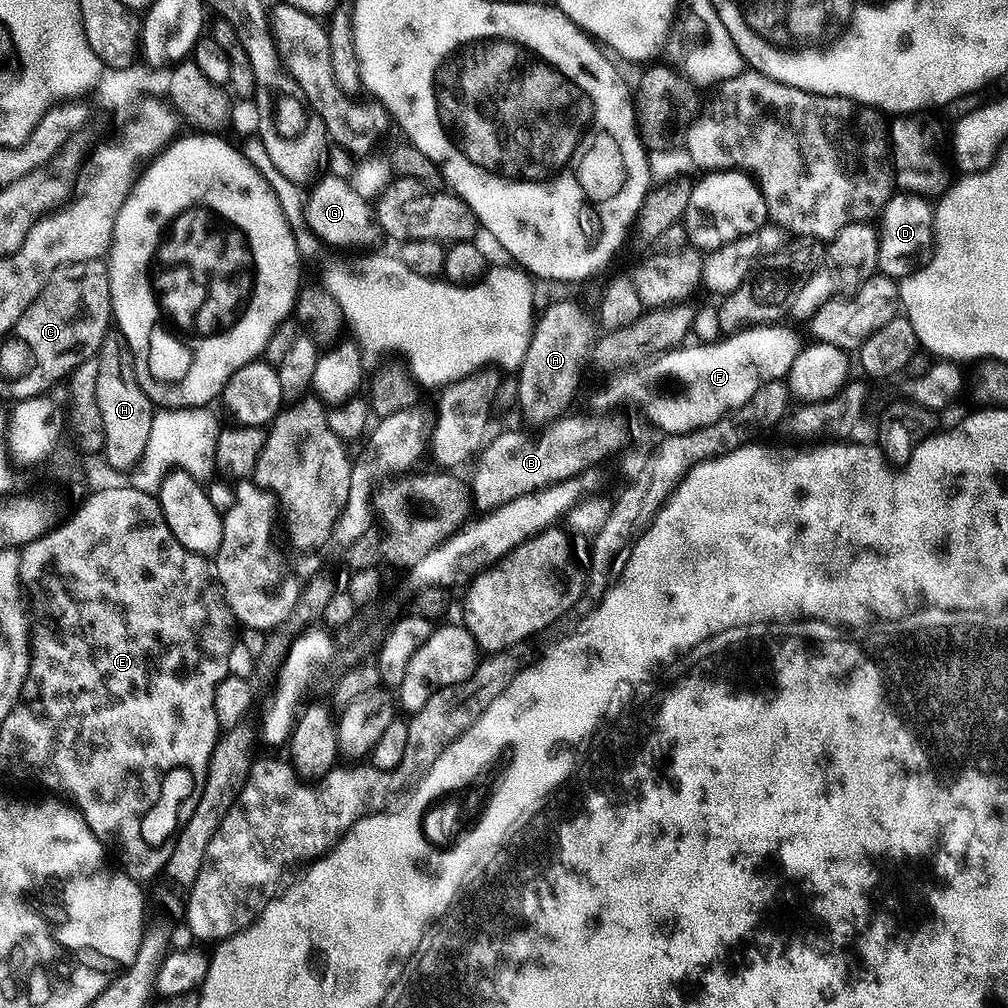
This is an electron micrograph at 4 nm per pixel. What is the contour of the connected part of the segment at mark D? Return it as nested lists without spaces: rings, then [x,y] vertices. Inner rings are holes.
[[[893,191],[878,217],[878,269],[883,275],[903,278],[917,272],[932,259],[932,246],[936,238],[935,217],[936,210],[929,197],[920,196],[916,192]]]

